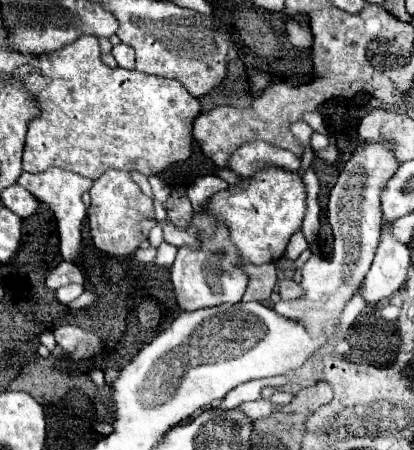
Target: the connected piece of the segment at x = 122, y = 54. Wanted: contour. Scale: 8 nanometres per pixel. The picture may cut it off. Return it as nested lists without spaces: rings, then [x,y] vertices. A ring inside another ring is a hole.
[[[118,44],[118,46],[112,48],[112,54],[114,54],[114,58],[116,58],[116,62],[118,62],[120,68],[128,68],[128,70],[134,68],[134,62],[136,60],[134,60],[134,52],[132,52],[130,46]]]

